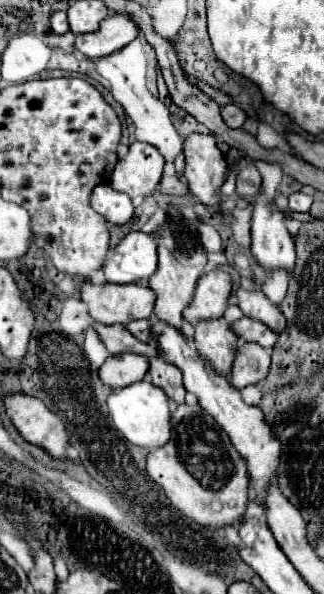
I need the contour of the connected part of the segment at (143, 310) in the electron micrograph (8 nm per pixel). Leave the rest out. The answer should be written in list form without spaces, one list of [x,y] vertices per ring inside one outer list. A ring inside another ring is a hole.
[[[86,281],[82,285],[82,301],[88,305],[90,315],[104,325],[126,325],[134,319],[150,319],[154,311],[154,291],[142,285],[96,285]]]

